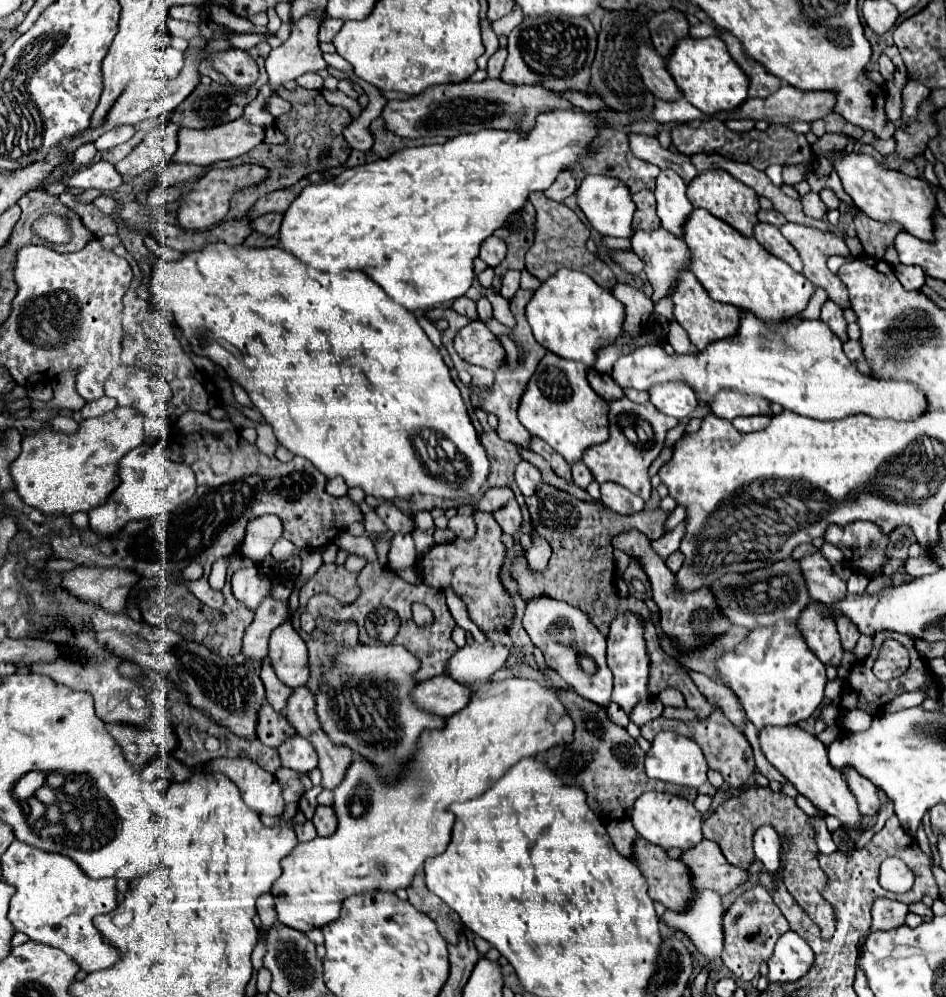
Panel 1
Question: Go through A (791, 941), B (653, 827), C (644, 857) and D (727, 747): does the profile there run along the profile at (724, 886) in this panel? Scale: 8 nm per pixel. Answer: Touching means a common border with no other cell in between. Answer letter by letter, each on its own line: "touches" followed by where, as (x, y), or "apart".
A: apart
B: touches (693, 845)
C: touches (688, 870)
D: apart

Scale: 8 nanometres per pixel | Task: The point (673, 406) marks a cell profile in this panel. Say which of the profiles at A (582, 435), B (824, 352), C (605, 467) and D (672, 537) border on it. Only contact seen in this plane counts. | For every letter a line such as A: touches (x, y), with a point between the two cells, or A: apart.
A: apart
B: touches (670, 382)
C: touches (663, 412)
D: apart

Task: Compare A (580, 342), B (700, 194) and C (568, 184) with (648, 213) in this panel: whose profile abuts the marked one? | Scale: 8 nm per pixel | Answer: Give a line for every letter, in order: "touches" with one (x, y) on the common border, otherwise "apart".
A: apart
B: apart
C: apart

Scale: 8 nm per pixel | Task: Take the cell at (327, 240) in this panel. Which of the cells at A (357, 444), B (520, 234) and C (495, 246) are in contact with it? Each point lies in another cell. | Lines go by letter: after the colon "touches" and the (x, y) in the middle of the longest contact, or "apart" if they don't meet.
A: touches (349, 269)
B: touches (507, 216)
C: touches (481, 244)

